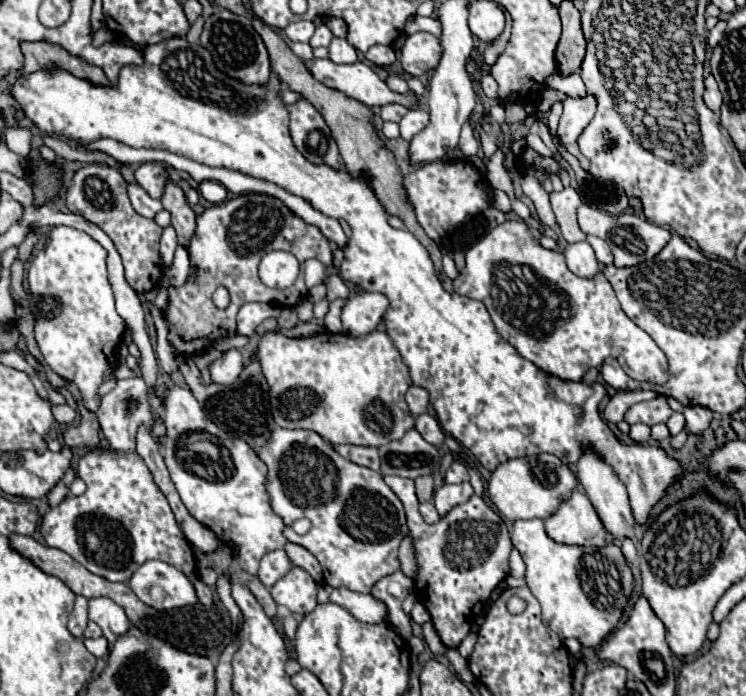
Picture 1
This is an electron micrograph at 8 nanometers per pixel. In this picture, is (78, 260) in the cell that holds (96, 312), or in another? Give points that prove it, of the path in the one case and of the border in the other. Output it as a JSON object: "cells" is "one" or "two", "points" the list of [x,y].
{"cells":"one","points":[[96,276]]}

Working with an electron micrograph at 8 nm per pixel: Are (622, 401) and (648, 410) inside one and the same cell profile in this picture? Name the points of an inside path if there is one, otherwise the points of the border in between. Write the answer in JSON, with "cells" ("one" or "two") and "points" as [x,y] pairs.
{"cells":"two","points":[[625,420],[626,413],[632,405],[655,399],[659,395]]}

